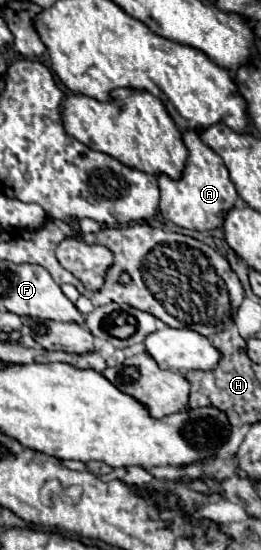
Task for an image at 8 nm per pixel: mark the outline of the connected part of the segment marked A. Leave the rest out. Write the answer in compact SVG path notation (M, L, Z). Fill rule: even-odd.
M181 131L181 139L189 153L181 177L171 179L165 173L157 175L161 189L161 205L159 205L161 215L165 221L171 221L185 229L209 231L221 227L221 213L229 211L229 207L233 207L237 201L237 191L229 179L227 167L215 151L211 151L207 145L201 143L195 131Z

